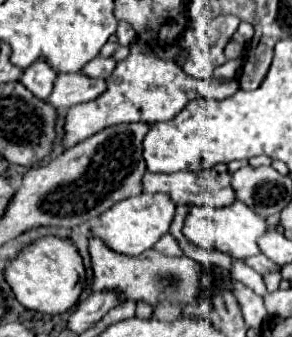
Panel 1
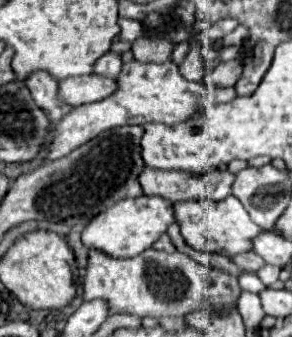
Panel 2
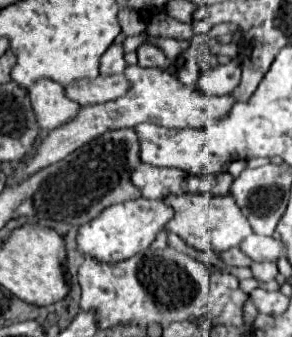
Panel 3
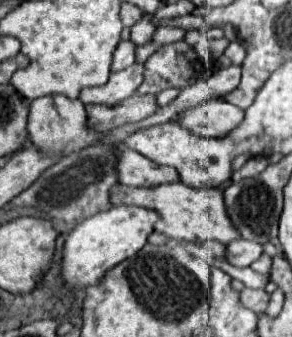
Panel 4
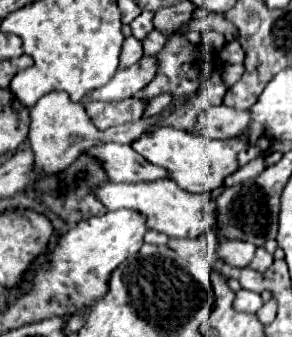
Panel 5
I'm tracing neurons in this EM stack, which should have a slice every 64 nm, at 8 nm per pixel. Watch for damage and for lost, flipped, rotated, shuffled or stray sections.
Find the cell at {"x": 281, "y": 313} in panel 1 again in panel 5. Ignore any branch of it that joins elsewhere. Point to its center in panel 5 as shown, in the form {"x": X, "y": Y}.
{"x": 247, "y": 301}

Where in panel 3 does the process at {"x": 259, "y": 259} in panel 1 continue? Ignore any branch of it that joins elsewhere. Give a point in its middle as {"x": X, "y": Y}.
{"x": 235, "y": 257}

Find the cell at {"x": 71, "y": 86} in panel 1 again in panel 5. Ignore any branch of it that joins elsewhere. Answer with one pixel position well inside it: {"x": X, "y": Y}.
{"x": 126, "y": 84}

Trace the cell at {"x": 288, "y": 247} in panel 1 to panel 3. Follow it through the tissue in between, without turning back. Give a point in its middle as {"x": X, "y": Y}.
{"x": 261, "y": 249}

